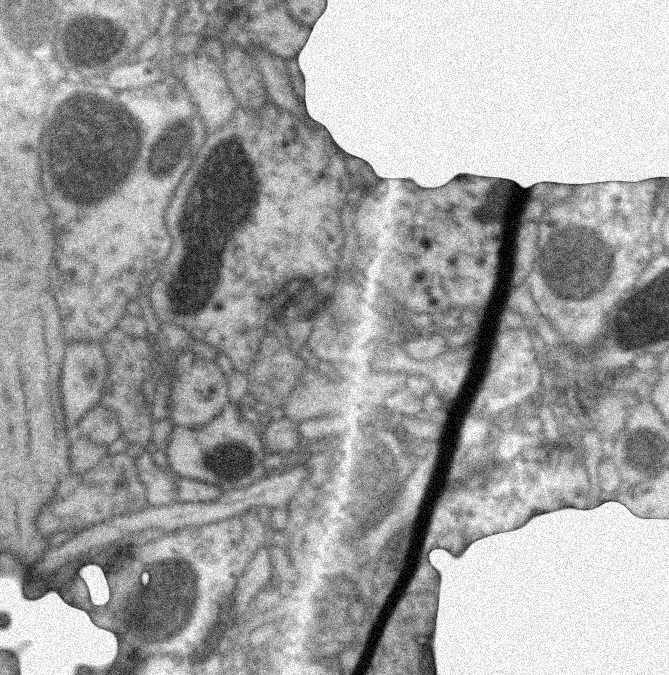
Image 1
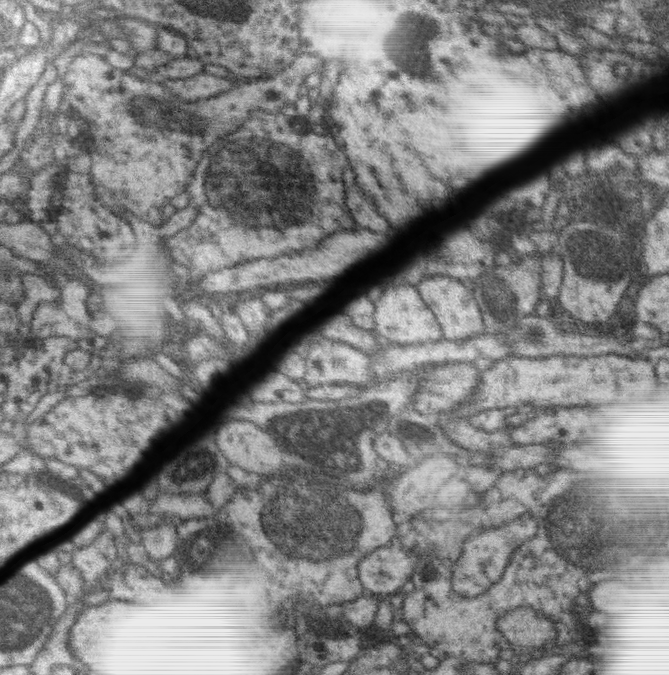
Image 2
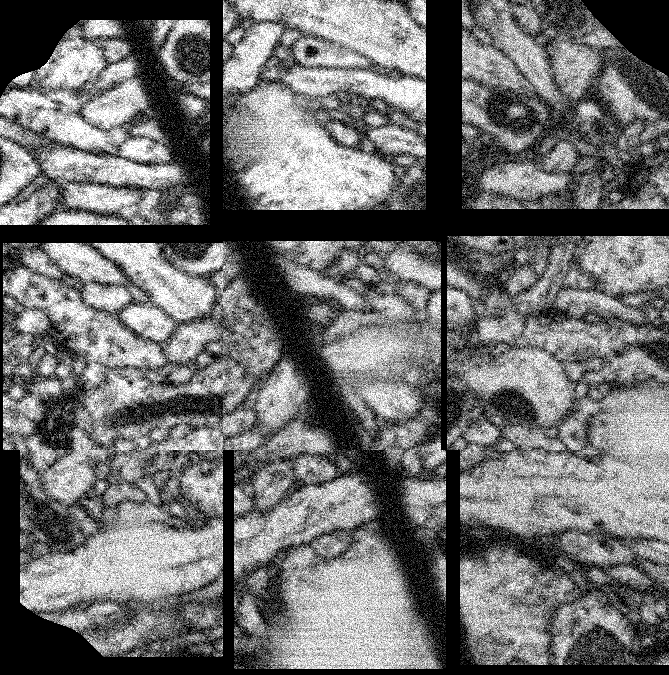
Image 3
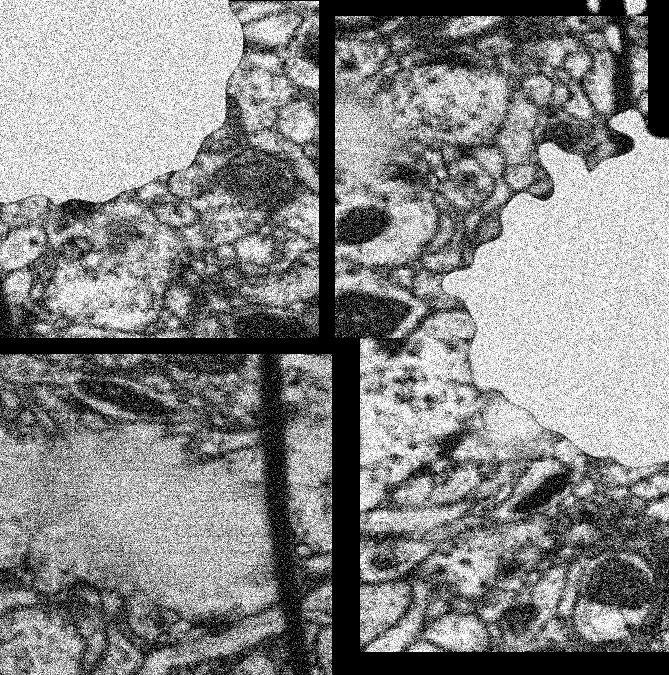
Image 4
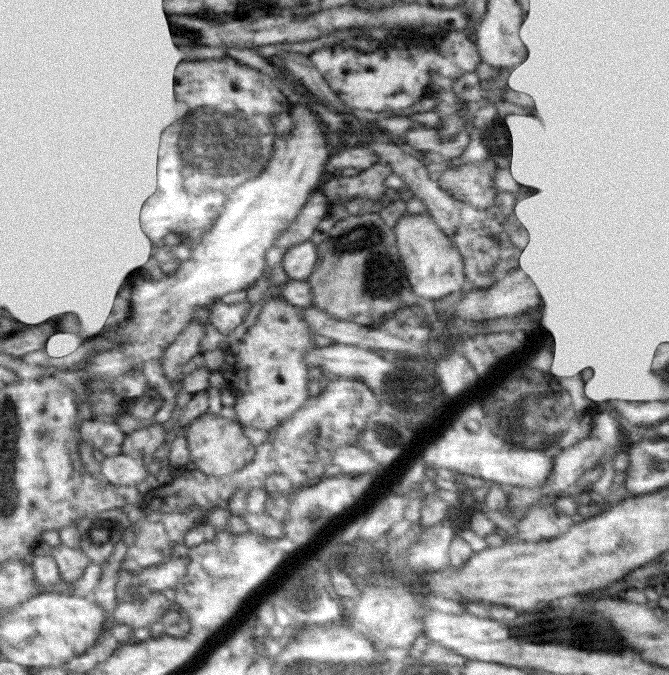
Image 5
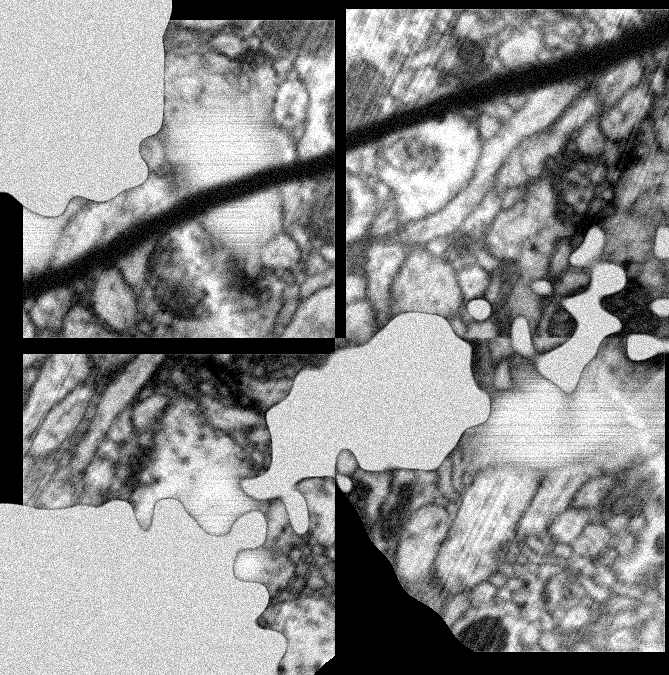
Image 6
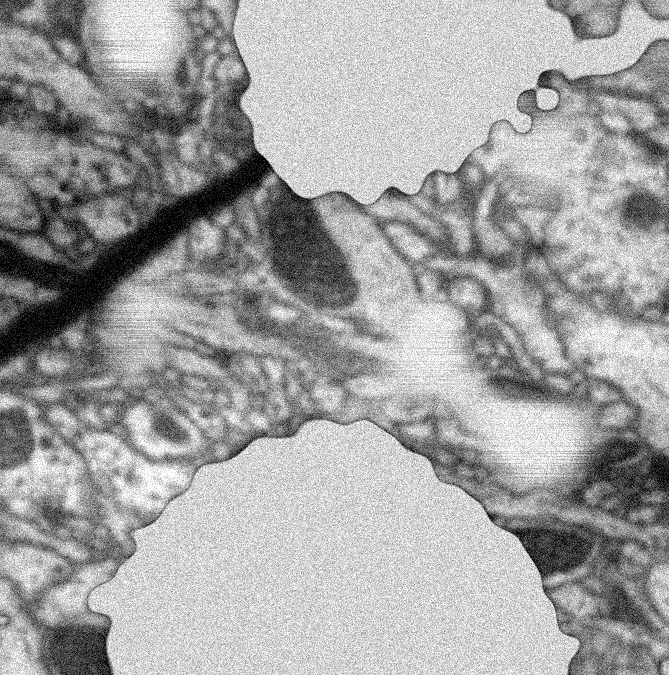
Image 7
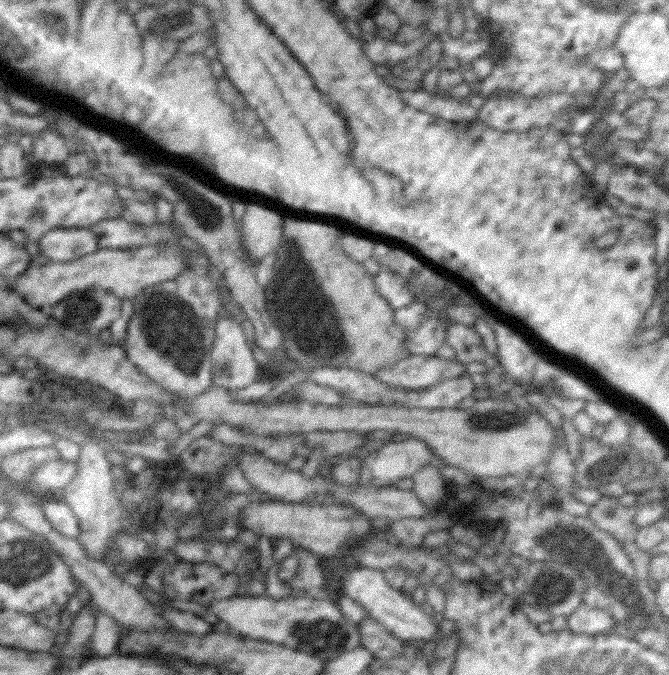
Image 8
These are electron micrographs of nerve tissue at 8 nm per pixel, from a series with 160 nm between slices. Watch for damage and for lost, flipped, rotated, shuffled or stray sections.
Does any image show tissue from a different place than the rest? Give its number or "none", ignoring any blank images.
1

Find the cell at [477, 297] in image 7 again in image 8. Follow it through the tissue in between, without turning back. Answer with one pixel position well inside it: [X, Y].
[469, 346]

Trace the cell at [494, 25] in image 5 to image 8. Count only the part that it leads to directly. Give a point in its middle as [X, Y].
[108, 39]

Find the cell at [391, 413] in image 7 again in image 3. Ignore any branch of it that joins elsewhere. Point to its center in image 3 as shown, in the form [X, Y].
[454, 309]

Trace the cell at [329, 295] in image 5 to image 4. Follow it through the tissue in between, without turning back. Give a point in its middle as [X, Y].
[368, 610]

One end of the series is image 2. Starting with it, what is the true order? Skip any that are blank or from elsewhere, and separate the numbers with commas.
2, 4, 6, 5, 3, 8, 7

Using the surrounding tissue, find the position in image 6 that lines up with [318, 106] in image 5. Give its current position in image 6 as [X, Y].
[221, 419]

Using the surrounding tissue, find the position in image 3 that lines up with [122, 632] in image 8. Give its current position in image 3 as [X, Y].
[325, 20]

